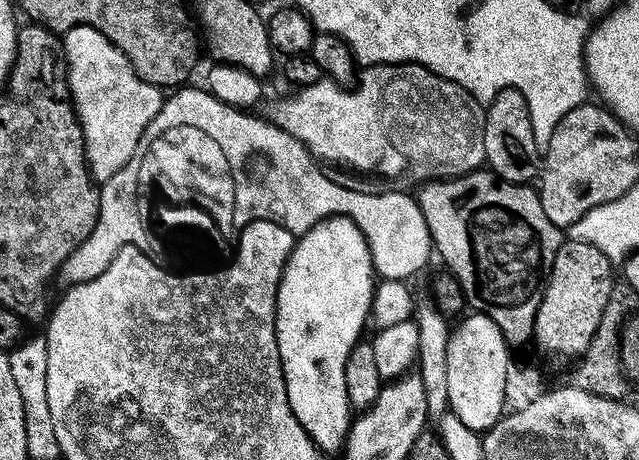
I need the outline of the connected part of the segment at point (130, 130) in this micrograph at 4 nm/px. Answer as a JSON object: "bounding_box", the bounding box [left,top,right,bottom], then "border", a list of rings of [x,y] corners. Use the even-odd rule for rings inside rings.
{"bounding_box":[63,24,165,179],"border":[[[85,24],[63,33],[64,60],[68,64],[68,88],[84,135],[84,158],[92,179],[114,178],[130,162],[138,142],[165,102],[161,89],[146,82],[130,66],[126,54],[98,30]]]}

